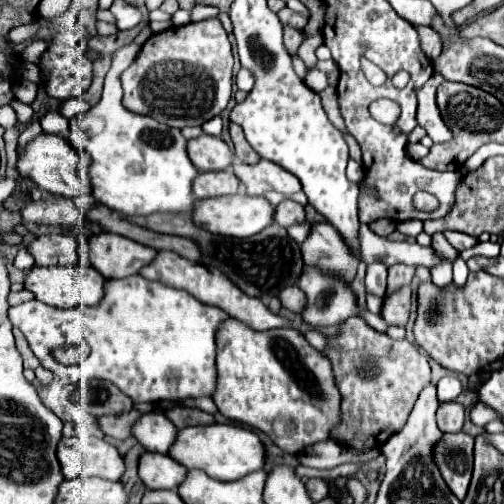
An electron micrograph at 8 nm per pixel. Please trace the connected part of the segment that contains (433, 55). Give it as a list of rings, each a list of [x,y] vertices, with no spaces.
[[[416,27],[418,37],[420,37],[420,47],[422,51],[434,61],[442,53],[442,39],[432,27]]]

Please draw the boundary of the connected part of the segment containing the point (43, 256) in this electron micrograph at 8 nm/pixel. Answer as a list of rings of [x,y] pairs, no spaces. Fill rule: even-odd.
[[[42,235],[28,245],[36,265],[78,265],[78,239],[74,235]]]

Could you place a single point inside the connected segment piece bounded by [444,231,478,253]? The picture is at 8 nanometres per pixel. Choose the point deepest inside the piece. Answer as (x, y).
(460, 241)

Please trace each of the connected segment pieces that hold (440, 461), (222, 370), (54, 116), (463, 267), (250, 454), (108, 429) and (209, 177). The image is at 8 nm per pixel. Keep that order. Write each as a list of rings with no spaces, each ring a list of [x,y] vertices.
[[[442,433],[442,439],[434,445],[434,463],[440,467],[450,491],[462,501],[472,477],[472,449],[474,437],[458,433]]]
[[[226,319],[218,329],[218,385],[214,393],[214,403],[218,411],[234,421],[246,423],[258,431],[264,431],[274,439],[274,443],[292,455],[304,451],[318,441],[332,439],[332,431],[340,425],[340,391],[334,381],[332,363],[320,351],[316,351],[302,333],[296,329],[270,329],[270,331],[254,331],[236,319]]]
[[[46,113],[40,119],[40,125],[42,131],[48,135],[62,135],[62,137],[68,135],[68,119],[64,119],[60,113]]]
[[[458,257],[453,264],[454,283],[459,287],[464,286],[469,273],[470,271],[468,269],[466,262],[462,258]]]
[[[218,423],[184,427],[178,433],[168,455],[178,463],[182,463],[186,469],[206,471],[212,479],[218,479],[218,481],[240,479],[252,471],[262,469],[266,463],[266,449],[258,433],[238,425],[218,425]]]
[[[132,409],[124,415],[106,415],[102,419],[98,419],[100,429],[104,431],[104,435],[114,437],[114,439],[128,439],[132,437],[132,427],[136,423],[136,419],[140,419],[140,411]]]
[[[210,171],[210,173],[200,173],[196,177],[192,193],[196,199],[212,199],[222,195],[236,195],[238,189],[240,189],[240,179],[234,173]]]

